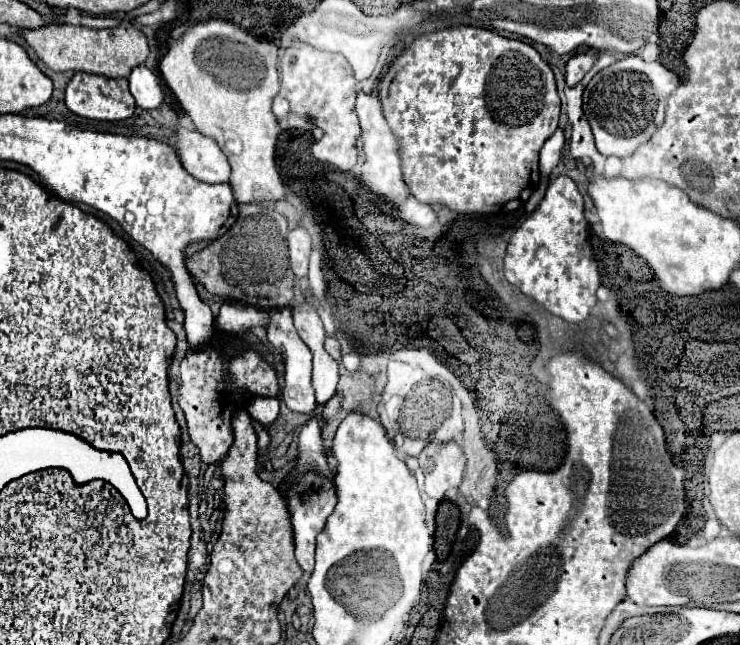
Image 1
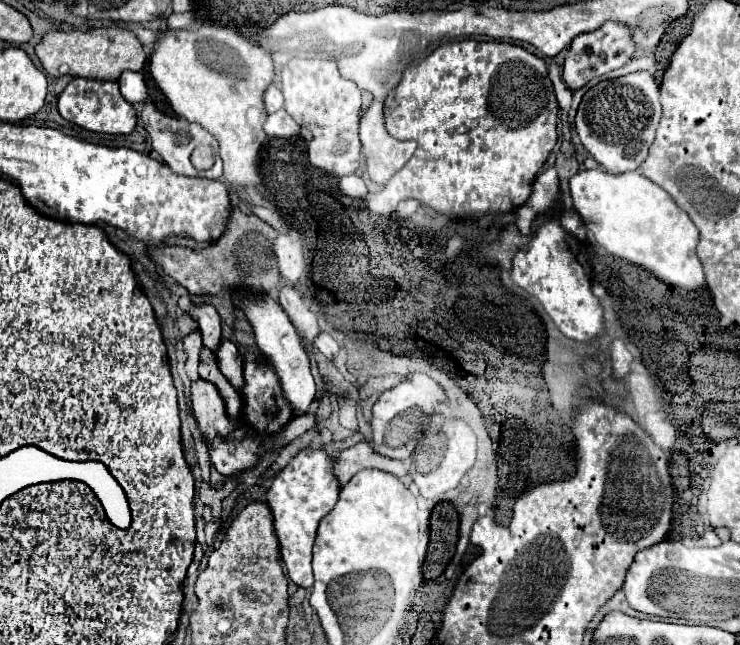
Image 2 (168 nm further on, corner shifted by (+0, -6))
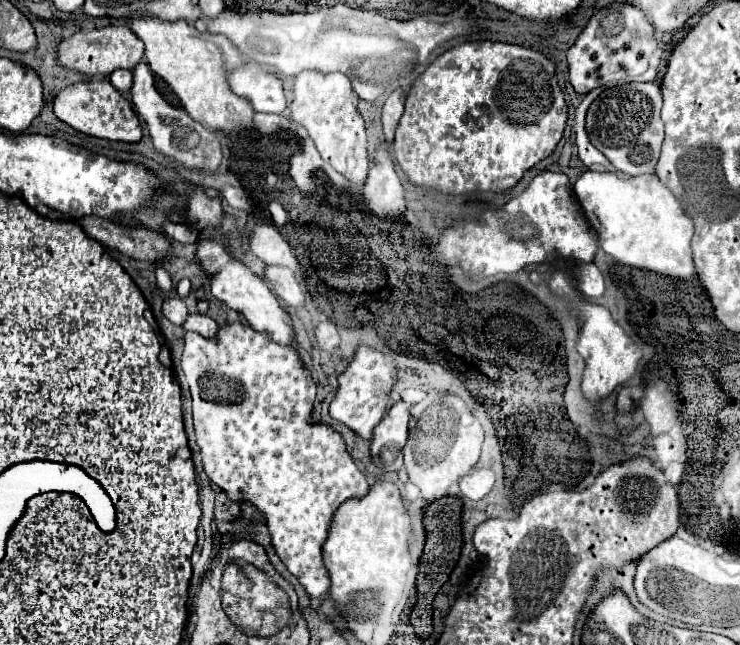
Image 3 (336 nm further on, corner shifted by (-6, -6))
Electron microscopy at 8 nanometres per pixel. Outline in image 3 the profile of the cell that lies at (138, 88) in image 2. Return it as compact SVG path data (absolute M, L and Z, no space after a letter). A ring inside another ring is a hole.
M117 70L117 72L111 72L109 82L119 92L129 92L131 90L131 84L133 84L133 74L131 74L131 70Z

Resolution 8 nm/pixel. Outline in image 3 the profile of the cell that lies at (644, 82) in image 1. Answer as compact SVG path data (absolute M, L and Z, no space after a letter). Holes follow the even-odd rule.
M631 82L615 88L607 88L601 92L601 96L589 106L587 112L587 134L597 150L601 150L607 160L621 172L629 176L639 176L639 174L653 174L655 164L659 160L661 144L663 144L663 122L659 118L661 110L661 88L655 82Z

